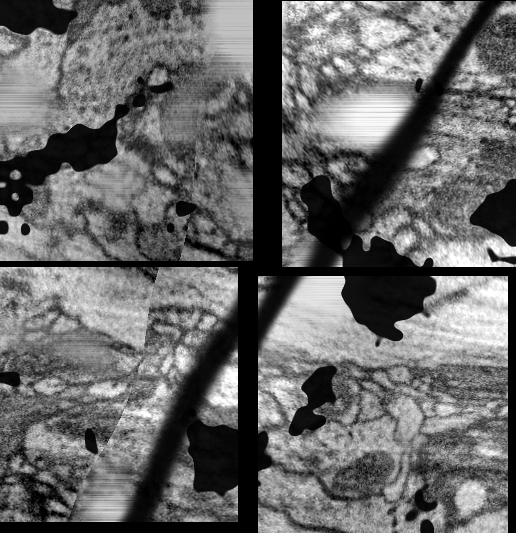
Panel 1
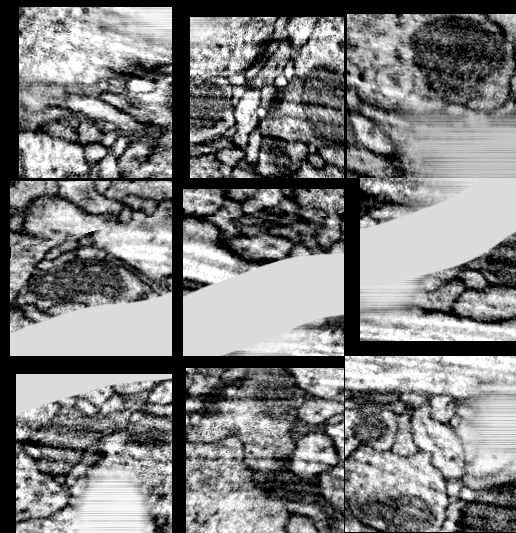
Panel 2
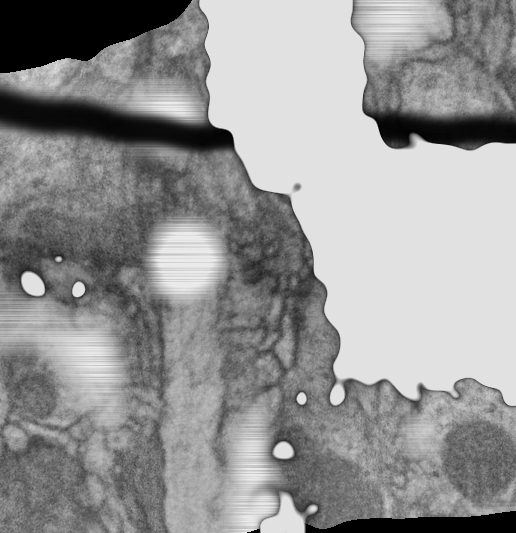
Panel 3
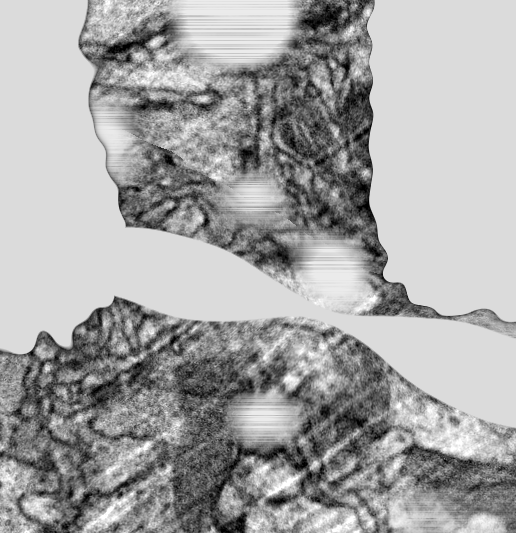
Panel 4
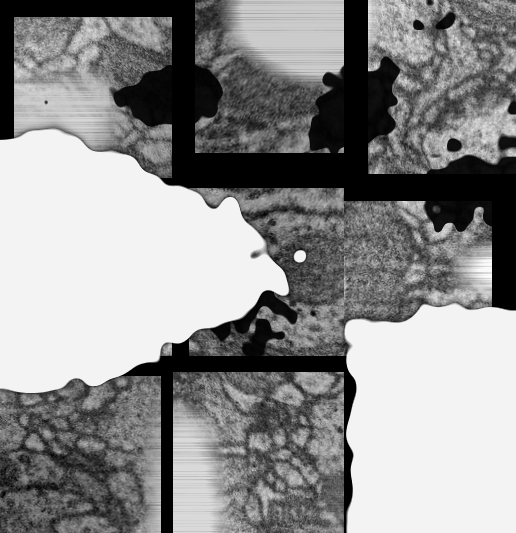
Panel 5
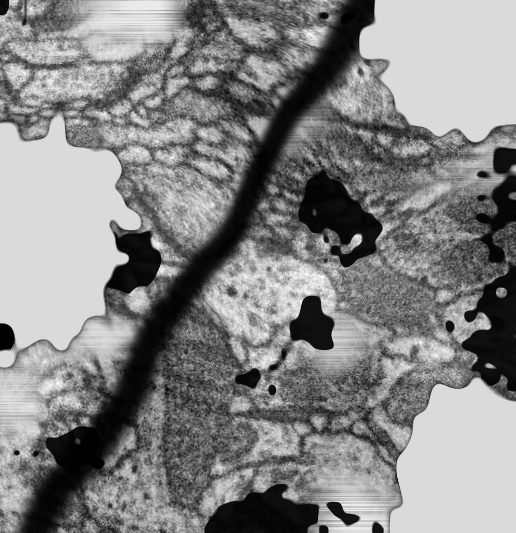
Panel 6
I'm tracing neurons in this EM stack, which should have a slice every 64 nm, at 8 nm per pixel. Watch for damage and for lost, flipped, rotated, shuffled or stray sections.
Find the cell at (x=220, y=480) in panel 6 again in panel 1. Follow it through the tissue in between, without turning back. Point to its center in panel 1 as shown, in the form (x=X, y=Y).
(x=225, y=383)

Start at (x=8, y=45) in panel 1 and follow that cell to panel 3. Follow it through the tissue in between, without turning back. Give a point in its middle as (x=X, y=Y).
(x=497, y=29)

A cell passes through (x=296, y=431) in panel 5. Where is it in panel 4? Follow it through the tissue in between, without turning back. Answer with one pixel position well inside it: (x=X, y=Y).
(x=354, y=29)

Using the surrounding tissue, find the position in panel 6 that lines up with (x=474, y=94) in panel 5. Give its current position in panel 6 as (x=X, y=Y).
(x=255, y=244)

